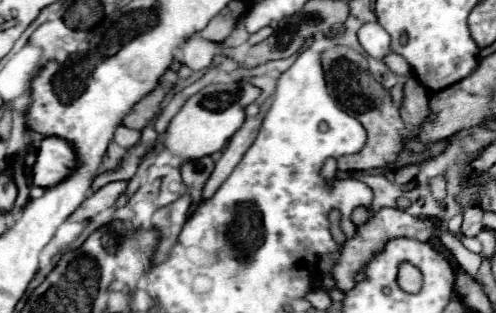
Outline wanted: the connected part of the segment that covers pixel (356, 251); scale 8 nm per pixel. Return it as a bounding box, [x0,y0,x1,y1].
[332,209,442,291]

